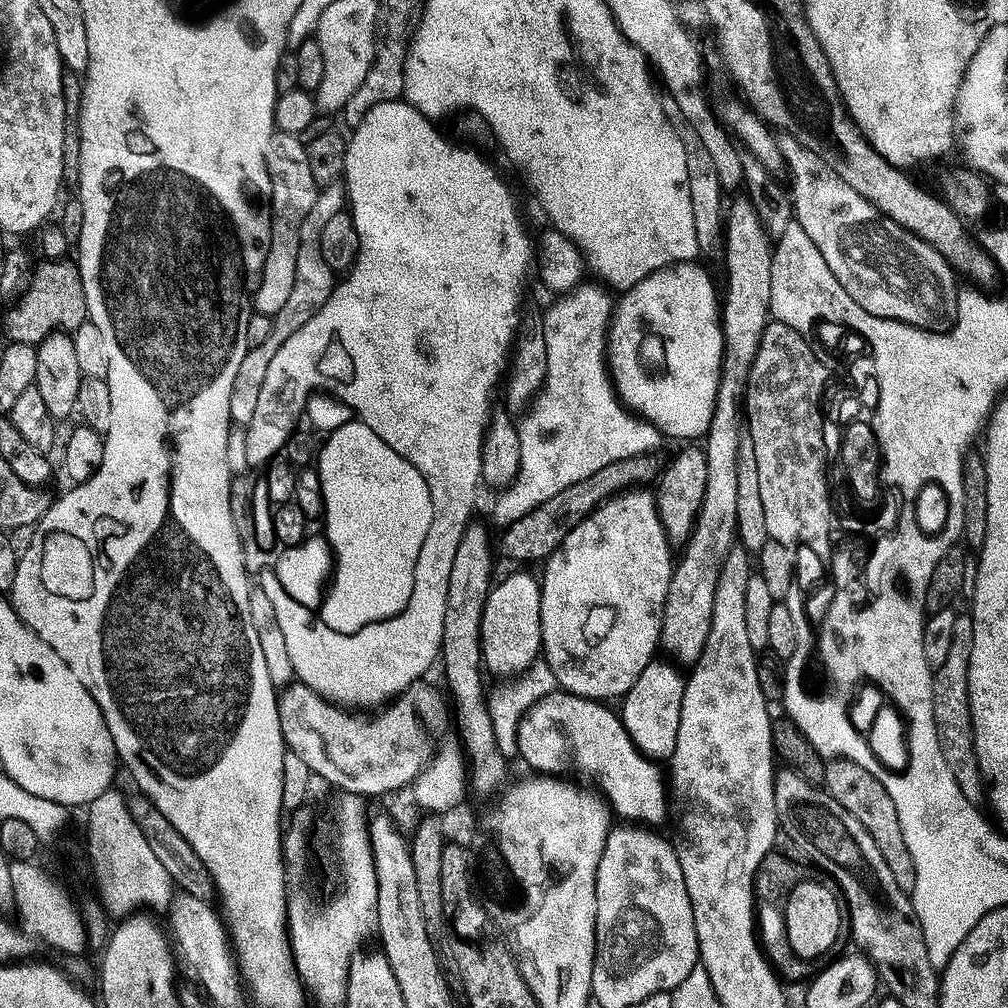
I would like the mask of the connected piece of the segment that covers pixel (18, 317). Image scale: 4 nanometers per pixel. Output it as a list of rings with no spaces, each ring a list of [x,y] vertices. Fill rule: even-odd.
[[[70,260],[43,261],[33,271],[20,304],[4,320],[4,332],[15,345],[39,347],[51,334],[64,331],[72,334],[89,321],[85,287],[77,263]]]

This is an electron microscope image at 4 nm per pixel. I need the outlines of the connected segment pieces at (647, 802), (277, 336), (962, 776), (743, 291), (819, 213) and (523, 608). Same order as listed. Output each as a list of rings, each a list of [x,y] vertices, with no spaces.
[[[557,694],[554,696],[547,696],[541,702],[541,704],[536,704],[532,707],[532,711],[520,721],[520,751],[518,753],[519,759],[524,759],[529,769],[535,770],[540,774],[564,774],[562,772],[566,771],[567,768],[577,768],[580,772],[589,772],[594,779],[600,783],[600,788],[604,791],[604,796],[606,799],[612,803],[612,808],[617,812],[618,815],[624,819],[624,822],[639,822],[644,826],[656,826],[652,824],[660,824],[664,819],[669,819],[670,816],[670,800],[666,795],[666,776],[659,772],[657,765],[653,761],[648,760],[644,755],[640,753],[638,749],[634,746],[634,742],[630,738],[630,734],[624,729],[623,719],[619,715],[616,716],[611,712],[611,707],[605,706],[603,703],[594,700],[584,700],[581,696],[569,696],[567,694]]]
[[[319,203],[307,214],[302,222],[302,229],[299,231],[299,248],[297,259],[297,273],[295,274],[293,293],[285,307],[273,317],[272,331],[266,335],[265,341],[253,347],[247,358],[242,362],[238,370],[238,378],[234,378],[234,394],[230,394],[230,414],[232,423],[236,426],[247,426],[254,422],[254,410],[258,410],[258,398],[262,398],[262,388],[265,386],[267,371],[270,363],[277,357],[278,350],[282,348],[302,326],[306,326],[317,310],[321,309],[333,296],[338,278],[333,269],[325,261],[322,254],[322,233],[333,217],[333,213],[326,212],[322,215],[322,208]]]
[[[957,615],[954,622],[954,646],[950,646],[950,654],[946,657],[946,666],[935,669],[932,677],[934,686],[934,722],[938,730],[938,742],[942,746],[942,754],[954,774],[956,784],[962,790],[962,794],[973,806],[979,805],[986,796],[984,775],[980,772],[980,759],[976,757],[976,735],[972,729],[972,711],[970,710],[970,654],[974,642],[974,622],[971,615]]]
[[[747,198],[736,200],[726,212],[726,240],[728,244],[728,268],[732,277],[728,280],[728,294],[724,296],[722,304],[722,323],[724,325],[724,369],[720,375],[718,398],[712,425],[706,437],[706,455],[708,457],[708,481],[706,494],[700,507],[700,516],[696,520],[696,527],[686,541],[683,549],[684,557],[679,557],[672,574],[670,594],[666,598],[664,607],[664,625],[660,631],[660,648],[668,651],[677,665],[695,666],[700,663],[704,655],[704,647],[710,638],[712,629],[712,611],[714,598],[718,590],[718,582],[722,574],[722,566],[732,552],[738,536],[736,519],[738,518],[738,454],[739,442],[742,435],[742,403],[748,394],[750,374],[754,370],[754,358],[758,358],[758,346],[762,346],[762,334],[768,329],[772,315],[772,270],[774,244],[770,235],[755,213],[754,206]]]
[[[780,140],[786,172],[792,175],[790,195],[794,220],[806,230],[810,242],[818,246],[822,258],[826,258],[826,266],[830,266],[830,274],[838,278],[842,290],[866,314],[879,320],[909,324],[926,332],[951,328],[962,296],[956,293],[958,276],[946,258],[893,220],[887,220],[858,190],[842,182],[819,152],[808,146],[803,148],[801,141],[796,140]]]
[[[516,572],[493,587],[480,622],[482,664],[487,671],[489,668],[496,676],[519,678],[541,659],[544,646],[541,591],[541,581],[528,572]]]

